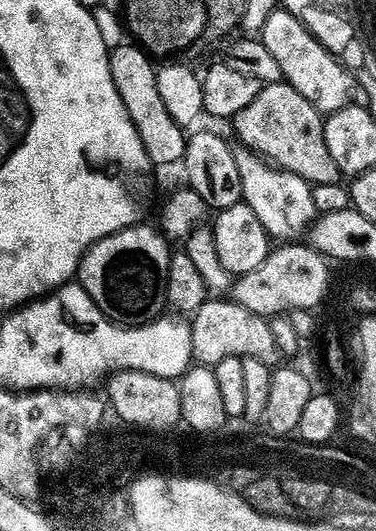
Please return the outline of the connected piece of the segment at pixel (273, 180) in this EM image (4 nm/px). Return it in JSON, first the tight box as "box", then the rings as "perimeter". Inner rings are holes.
{"box":[234,150,318,243],"perimeter":[[[235,150],[234,157],[242,181],[243,204],[248,205],[250,209],[254,211],[254,215],[257,215],[258,221],[262,223],[263,229],[266,230],[269,238],[273,240],[278,239],[276,241],[280,243],[292,243],[299,240],[301,238],[299,235],[303,232],[305,234],[318,216],[314,205],[313,186],[307,181],[302,180],[300,176],[294,175],[292,172],[286,172],[277,169],[275,166],[271,166],[264,161],[263,158],[258,157],[255,153],[251,153],[248,150]]]}

